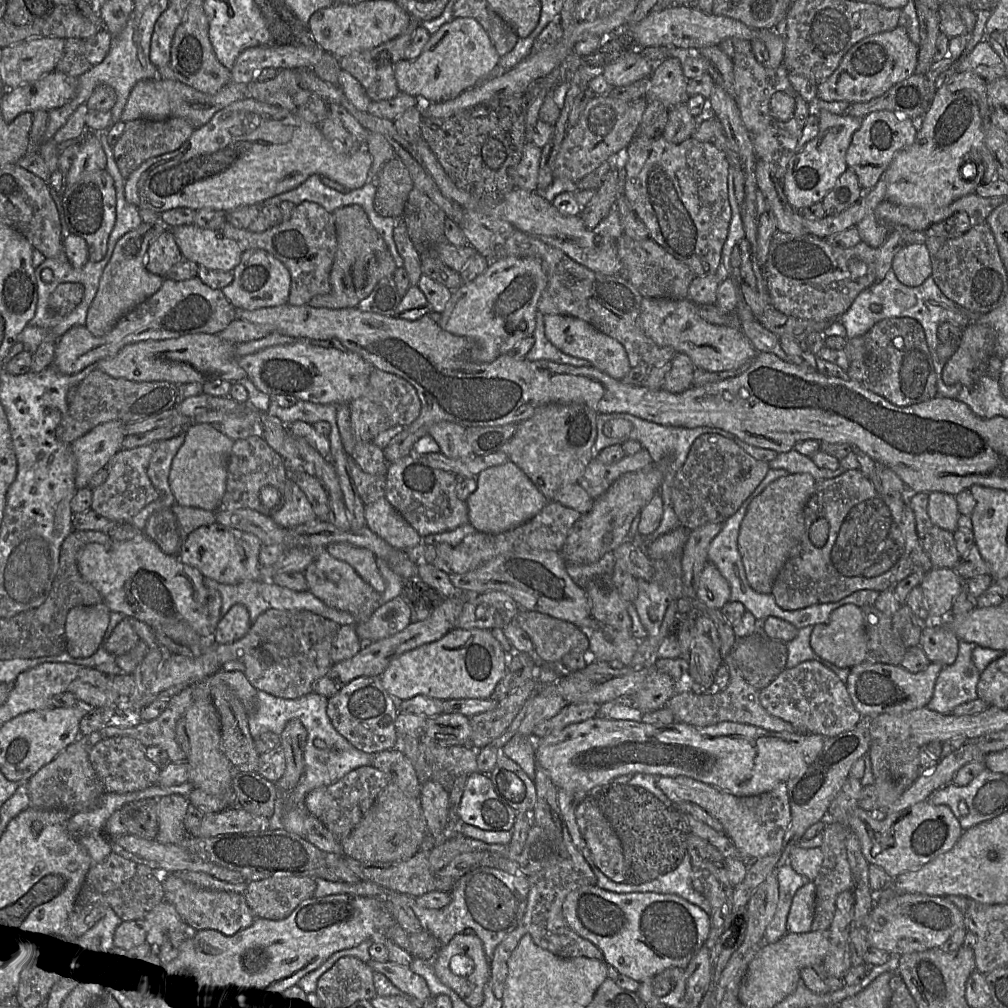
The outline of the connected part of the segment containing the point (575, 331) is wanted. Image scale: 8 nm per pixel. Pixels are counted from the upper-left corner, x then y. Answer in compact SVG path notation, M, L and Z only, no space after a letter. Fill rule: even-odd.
M544 315L546 338L561 352L588 360L593 367L608 376L621 380L631 366L624 346L616 339L598 331L584 320L569 315Z

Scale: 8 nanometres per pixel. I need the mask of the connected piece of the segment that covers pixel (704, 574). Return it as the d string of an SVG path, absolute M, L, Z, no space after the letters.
M707 562L700 575L697 598L710 609L721 609L730 597L730 585L717 567Z

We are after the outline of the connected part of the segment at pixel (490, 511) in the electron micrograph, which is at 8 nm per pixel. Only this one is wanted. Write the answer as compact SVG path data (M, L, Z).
M513 462L487 468L476 477L477 488L465 501L468 507L468 524L485 534L509 531L533 518L548 500L528 476Z

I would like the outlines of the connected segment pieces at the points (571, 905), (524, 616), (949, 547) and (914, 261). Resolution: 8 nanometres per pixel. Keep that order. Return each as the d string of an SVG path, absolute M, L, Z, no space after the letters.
M583 886L565 898L563 915L572 930L598 947L603 960L619 974L642 982L671 967L685 969L694 955L705 944L710 932L709 915L701 908L675 894L615 893L595 886Z
M520 609L510 624L517 625L528 634L539 663L561 661L564 655L572 651L588 653L588 638L570 622Z
M927 492L908 494L908 506L914 512L918 538L933 568L954 569L961 555L956 549L953 533L931 522L928 515L928 499Z
M925 243L906 244L894 256L891 269L904 285L921 285L931 275L932 266Z

